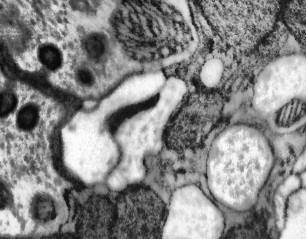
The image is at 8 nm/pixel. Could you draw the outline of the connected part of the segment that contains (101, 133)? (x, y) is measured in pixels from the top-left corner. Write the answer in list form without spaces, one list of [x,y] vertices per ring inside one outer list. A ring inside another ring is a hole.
[[[148,70],[148,72],[132,74],[132,76],[124,78],[110,94],[100,98],[96,108],[92,108],[92,110],[78,108],[74,114],[70,114],[58,130],[58,134],[60,134],[60,166],[62,166],[64,174],[80,186],[104,184],[108,174],[120,162],[120,146],[114,138],[116,118],[128,110],[150,104],[158,96],[164,82],[166,82],[166,74],[162,70]]]

